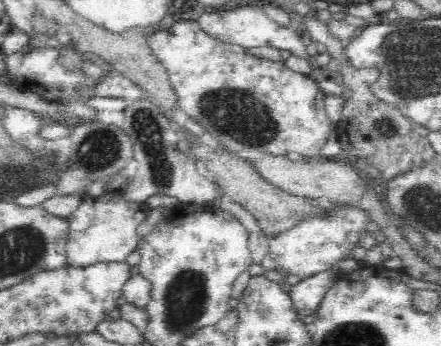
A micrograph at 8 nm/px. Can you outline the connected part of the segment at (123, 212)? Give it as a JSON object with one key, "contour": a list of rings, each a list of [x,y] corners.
{"contour":[[[118,192],[104,193],[101,197],[94,198],[83,194],[81,206],[68,218],[70,230],[67,240],[67,263],[74,268],[86,268],[96,263],[125,262],[126,256],[137,249],[137,229],[145,222],[150,210],[145,203],[136,204],[120,198]]]}

